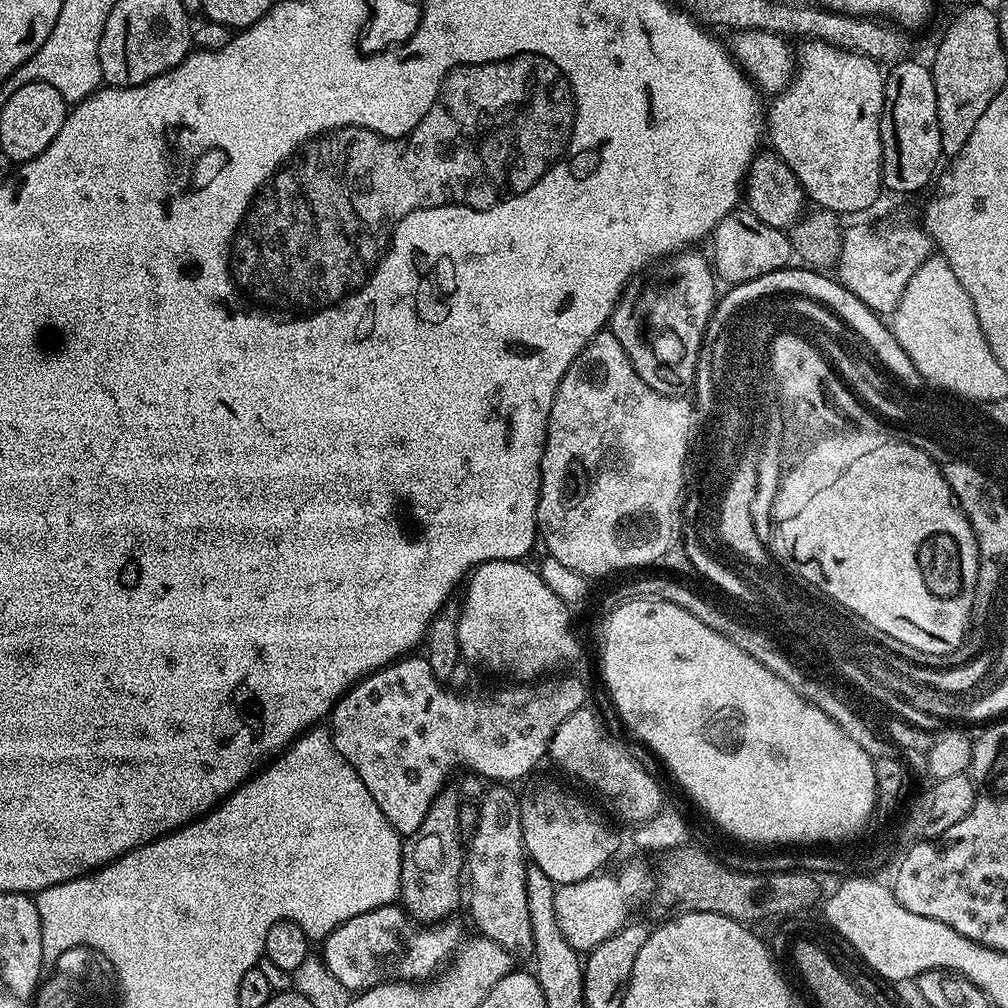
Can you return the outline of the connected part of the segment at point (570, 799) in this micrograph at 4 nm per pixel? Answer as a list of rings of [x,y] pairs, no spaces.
[[[536,792],[520,804],[521,830],[527,859],[553,878],[594,876],[616,852],[616,836],[587,804],[568,792]]]

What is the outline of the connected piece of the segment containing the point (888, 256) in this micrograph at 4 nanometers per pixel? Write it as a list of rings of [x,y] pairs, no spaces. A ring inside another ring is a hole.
[[[900,220],[897,224],[882,224],[875,228],[872,224],[852,224],[844,228],[842,250],[834,265],[835,279],[851,294],[856,294],[870,308],[879,314],[890,314],[898,306],[902,298],[902,290],[906,290],[906,282],[914,276],[914,270],[922,266],[928,257],[933,255],[934,241],[919,223],[911,224],[908,220]]]

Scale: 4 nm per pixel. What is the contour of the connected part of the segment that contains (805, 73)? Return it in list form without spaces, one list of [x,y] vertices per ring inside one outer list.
[[[817,40],[807,41],[798,52],[798,71],[788,87],[775,97],[766,112],[770,127],[766,140],[804,187],[804,195],[813,205],[837,214],[864,212],[882,193],[882,134],[880,123],[884,113],[885,69],[877,61],[857,52],[835,48]]]

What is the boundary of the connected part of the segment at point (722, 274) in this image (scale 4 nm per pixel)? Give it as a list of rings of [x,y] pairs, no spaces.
[[[747,210],[727,212],[712,233],[711,244],[710,260],[714,265],[715,275],[723,283],[725,280],[725,285],[728,286],[750,282],[759,275],[787,268],[794,256],[791,239],[781,229],[766,226],[766,222]]]

